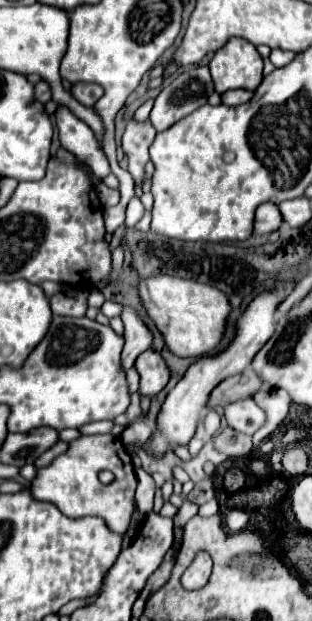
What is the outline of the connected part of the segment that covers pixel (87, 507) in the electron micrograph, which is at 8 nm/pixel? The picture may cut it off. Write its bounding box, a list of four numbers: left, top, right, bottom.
[30,433,136,535]

